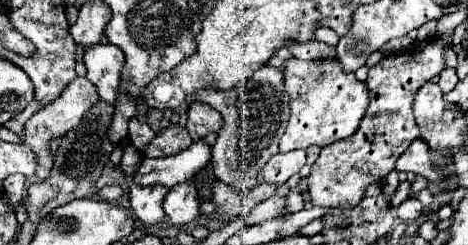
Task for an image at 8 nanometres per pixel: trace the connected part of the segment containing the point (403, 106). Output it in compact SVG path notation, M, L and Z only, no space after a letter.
M432 38L422 48L414 48L402 54L384 56L374 68L368 70L366 86L370 90L370 106L362 124L350 140L340 140L322 148L320 158L312 166L312 174L306 178L312 204L326 208L354 208L366 194L366 188L380 182L388 172L394 170L398 156L416 140L418 124L414 122L412 102L428 80L438 76L446 68L446 50L452 42Z

